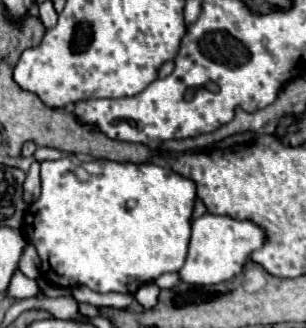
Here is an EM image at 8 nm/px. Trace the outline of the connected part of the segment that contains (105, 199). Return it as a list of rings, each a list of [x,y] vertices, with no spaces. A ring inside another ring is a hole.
[[[75,154],[41,162],[41,196],[27,208],[23,232],[37,248],[41,258],[41,276],[53,284],[83,284],[95,292],[135,294],[143,284],[155,282],[165,272],[179,272],[191,236],[191,216],[195,206],[195,182],[159,164],[133,164],[111,160],[83,162]],[[85,166],[91,172],[89,182],[81,184],[73,170]]]

